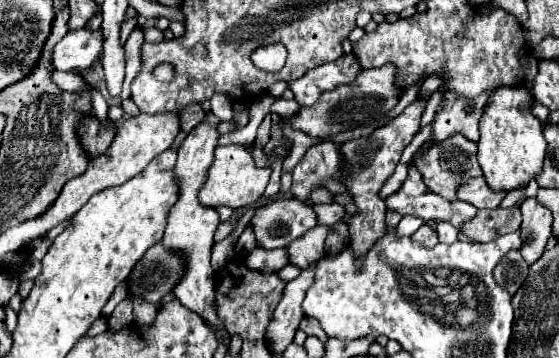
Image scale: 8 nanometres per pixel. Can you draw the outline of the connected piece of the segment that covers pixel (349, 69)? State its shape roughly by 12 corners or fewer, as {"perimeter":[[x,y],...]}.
{"perimeter":[[354,53],[318,65],[290,83],[308,107],[324,91],[352,83],[362,73]]}

